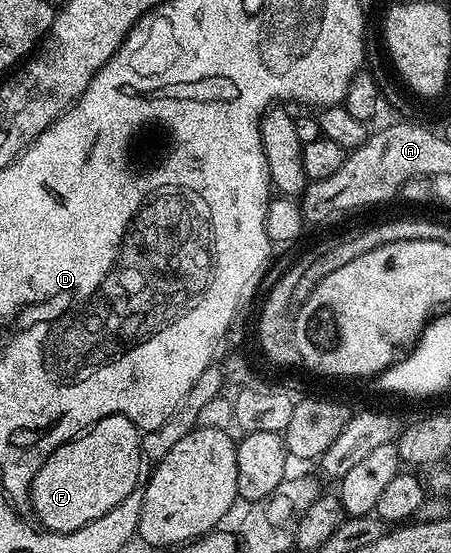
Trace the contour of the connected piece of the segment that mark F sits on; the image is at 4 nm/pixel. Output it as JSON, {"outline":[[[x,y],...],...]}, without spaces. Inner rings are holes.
{"outline":[[[107,416],[73,440],[56,446],[31,483],[32,512],[48,532],[79,530],[134,494],[140,484],[141,463],[141,431],[127,416]]]}

